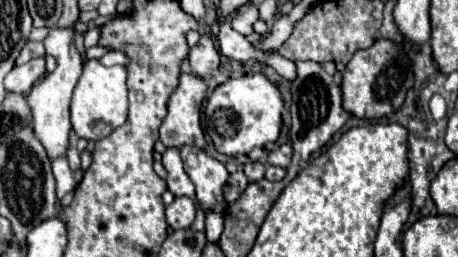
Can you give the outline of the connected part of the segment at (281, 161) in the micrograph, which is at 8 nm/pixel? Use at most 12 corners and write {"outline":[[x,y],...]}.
{"outline":[[289,144],[269,154],[269,164],[287,168],[293,154]]}

